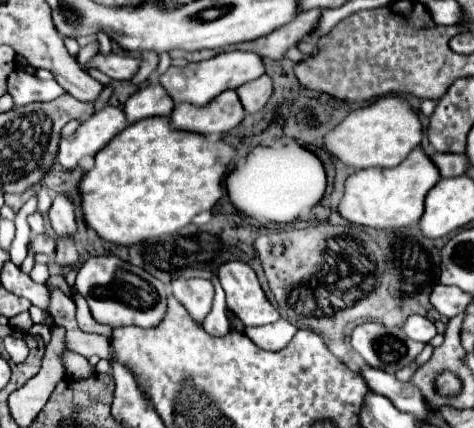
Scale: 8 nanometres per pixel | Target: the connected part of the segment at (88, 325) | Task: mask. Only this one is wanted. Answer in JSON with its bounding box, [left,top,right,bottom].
[71,286,113,340]

